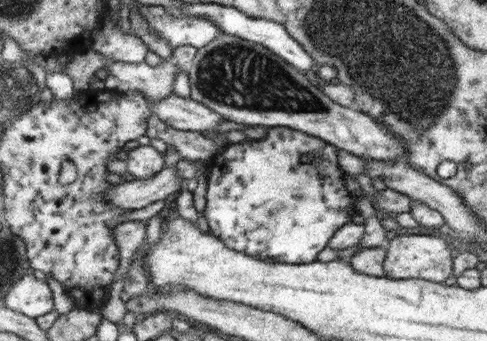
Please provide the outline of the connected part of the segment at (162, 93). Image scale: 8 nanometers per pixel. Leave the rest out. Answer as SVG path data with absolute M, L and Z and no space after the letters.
M193 46L177 47L177 49L173 50L173 57L167 61L163 61L159 66L151 66L147 61L141 64L133 64L107 58L106 68L104 69L106 89L121 93L126 93L128 90L138 90L139 92L143 92L153 102L164 99L166 96L173 94L177 70L181 68L187 72L198 53L199 49Z

